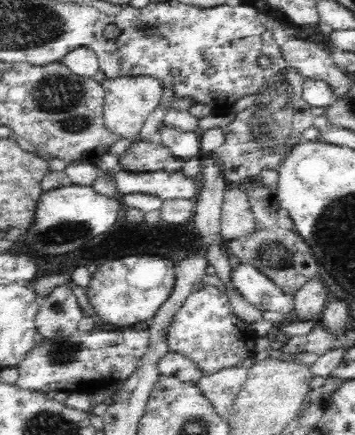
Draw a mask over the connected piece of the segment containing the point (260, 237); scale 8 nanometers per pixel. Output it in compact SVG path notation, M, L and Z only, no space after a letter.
M250 177L242 185L249 197L254 216L253 232L247 236L237 236L231 240L222 241L228 253L233 254L242 264L249 264L266 274L281 291L295 295L312 277L319 272L318 260L313 249L295 230L286 230L277 225L279 203L276 194L271 194L269 188L263 186L260 177Z

